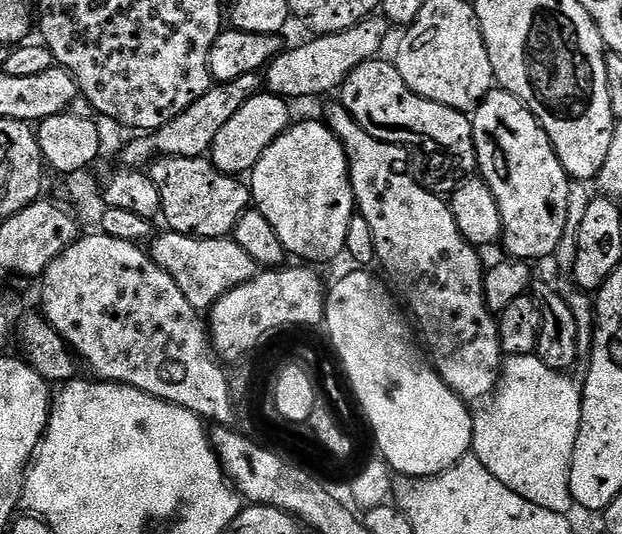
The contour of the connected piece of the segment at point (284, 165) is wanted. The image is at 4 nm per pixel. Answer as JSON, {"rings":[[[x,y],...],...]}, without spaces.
{"rings":[[[324,121],[290,125],[259,156],[252,178],[252,205],[271,220],[275,236],[294,259],[317,264],[313,262],[329,262],[345,254],[347,228],[355,213],[349,161],[343,144]]]}

